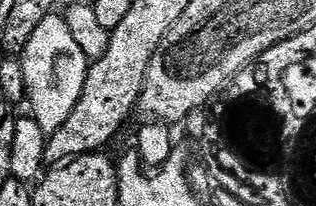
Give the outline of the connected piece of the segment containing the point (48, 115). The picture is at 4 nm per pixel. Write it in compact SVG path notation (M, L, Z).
M47 20L37 28L36 34L30 37L30 42L22 55L24 71L26 72L27 105L32 105L31 117L38 120L44 134L52 134L74 112L74 104L78 104L78 96L82 96L82 84L86 84L86 72L90 59L78 48L70 28L62 20Z

